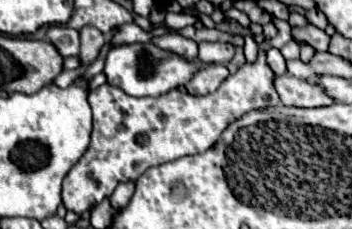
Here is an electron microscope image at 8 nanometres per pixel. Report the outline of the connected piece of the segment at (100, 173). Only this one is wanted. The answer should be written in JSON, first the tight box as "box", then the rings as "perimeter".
{"box":[62,19,292,213],"perimeter":[[[274,19],[276,27],[278,27],[278,37],[266,41],[260,45],[260,53],[258,59],[254,63],[246,63],[244,67],[240,67],[234,75],[230,75],[214,93],[204,95],[204,97],[196,97],[190,95],[186,89],[174,89],[166,95],[160,97],[130,97],[126,95],[122,89],[118,87],[110,87],[108,83],[90,91],[90,107],[92,107],[92,115],[94,115],[94,129],[92,129],[92,139],[90,145],[86,149],[86,153],[82,155],[82,159],[70,169],[70,173],[64,179],[62,185],[62,203],[68,211],[74,213],[84,213],[84,211],[92,211],[96,205],[102,203],[104,197],[110,197],[116,189],[118,183],[126,183],[126,181],[136,181],[146,169],[174,161],[178,157],[184,155],[194,155],[194,153],[202,153],[206,149],[210,149],[222,135],[222,131],[234,123],[236,119],[240,119],[242,115],[246,115],[248,111],[254,109],[266,109],[266,107],[274,107],[280,103],[280,97],[274,89],[274,71],[270,69],[270,65],[266,63],[266,53],[276,47],[280,49],[292,40],[291,30],[286,21]]]}

